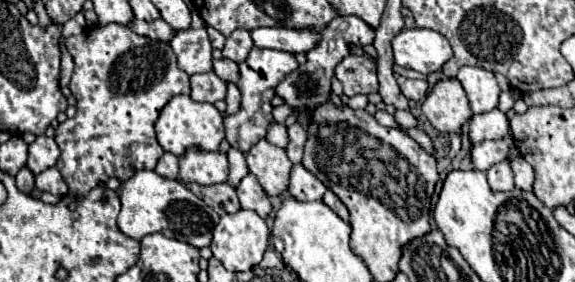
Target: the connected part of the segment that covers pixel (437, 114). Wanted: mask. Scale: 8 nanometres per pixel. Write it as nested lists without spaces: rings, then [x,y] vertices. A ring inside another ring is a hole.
[[[458,80],[438,82],[422,104],[422,112],[430,124],[442,134],[454,134],[472,118],[468,98]]]

